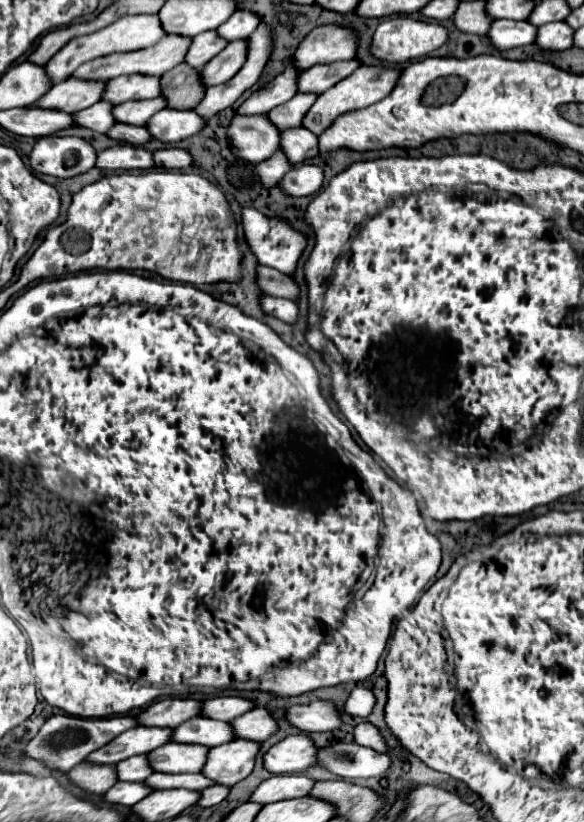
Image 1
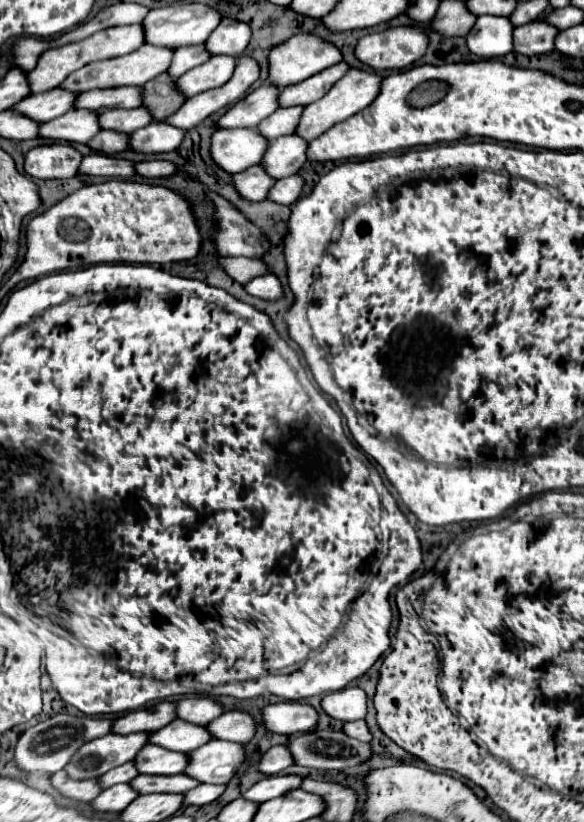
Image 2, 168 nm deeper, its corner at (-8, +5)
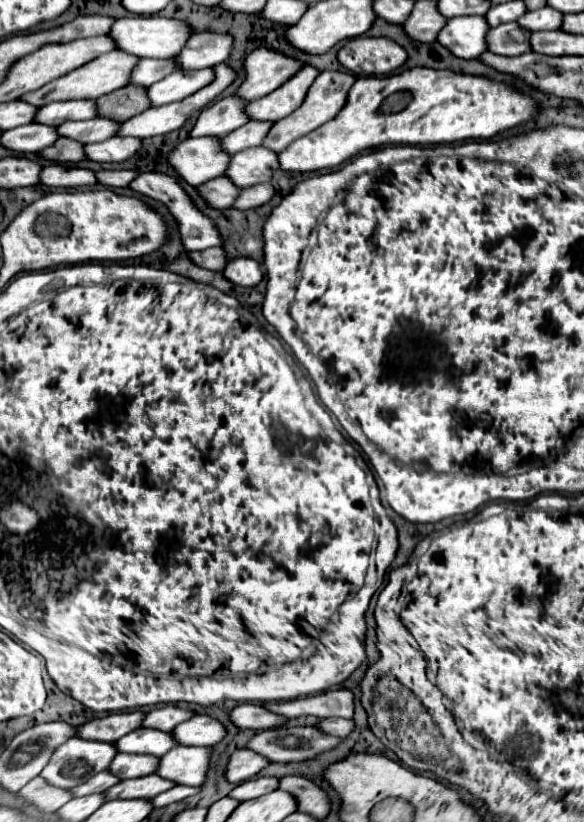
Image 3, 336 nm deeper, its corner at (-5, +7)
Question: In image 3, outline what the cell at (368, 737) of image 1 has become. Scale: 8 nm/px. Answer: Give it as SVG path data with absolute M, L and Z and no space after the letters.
M322 719L322 723L318 725L322 731L326 731L328 735L336 735L336 737L348 737L354 729L354 721L352 719Z

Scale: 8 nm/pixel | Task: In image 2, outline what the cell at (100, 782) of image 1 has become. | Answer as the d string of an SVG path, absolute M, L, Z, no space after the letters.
M57 771L51 775L51 785L67 799L85 803L85 801L93 801L99 793L101 787L97 783L97 779L89 779L89 781L73 781L69 779L63 771Z

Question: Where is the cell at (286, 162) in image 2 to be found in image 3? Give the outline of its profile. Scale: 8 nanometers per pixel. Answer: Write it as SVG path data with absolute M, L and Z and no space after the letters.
M260 145L234 155L226 175L234 179L238 187L252 187L256 183L270 181L276 169L280 169L278 153Z

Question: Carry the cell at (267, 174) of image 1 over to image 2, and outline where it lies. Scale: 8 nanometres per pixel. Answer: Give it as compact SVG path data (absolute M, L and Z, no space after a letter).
M253 165L237 175L231 177L233 179L233 187L237 189L237 193L243 197L243 199L249 199L249 201L263 201L267 191L271 189L271 185L275 183L275 179L267 177L265 171L261 169L261 165Z

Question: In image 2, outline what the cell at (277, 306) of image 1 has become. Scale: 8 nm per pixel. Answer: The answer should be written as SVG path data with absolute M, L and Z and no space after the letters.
M261 275L261 277L253 277L253 281L245 283L243 285L245 291L249 295L255 295L255 297L261 297L261 299L279 299L283 295L283 289L281 289L281 283L275 275Z

